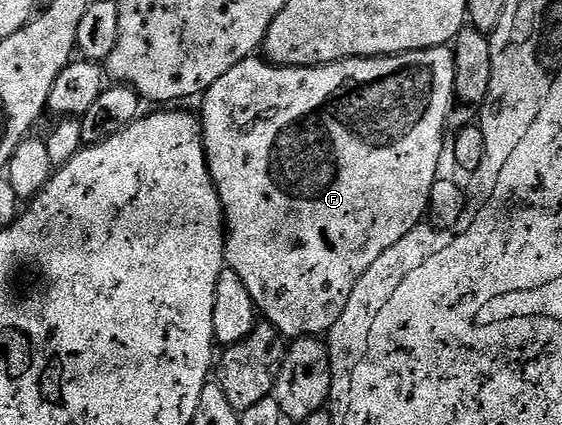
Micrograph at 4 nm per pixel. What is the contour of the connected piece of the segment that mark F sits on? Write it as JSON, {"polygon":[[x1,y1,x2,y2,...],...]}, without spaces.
{"polygon":[[449,47,426,48,423,52,401,52,395,56,372,56,369,58,359,58,356,60,338,60,334,64,321,64,315,68,279,68,276,64,271,64,265,58,251,58,240,62,236,66,232,66,232,70,228,70,228,74,224,74,224,78,220,78,220,82,216,82,201,97,202,112,200,111,200,123,202,125,202,141,206,147,206,161,208,162,208,170,210,177,214,180,214,185,218,191,218,196,222,199,222,210,224,213,224,227,226,229,226,259,228,261,229,271,240,274,240,282,244,282,244,286,248,286,248,294,252,294,254,306,264,317,265,323,273,326,276,331,284,338,301,338,303,336,313,336,322,338,333,328,334,323,340,318,340,314,344,314,344,310,348,306,348,302,352,298,352,292,356,289,356,284,360,282,360,278,364,277,365,272,370,266,386,250,395,246,396,242,400,242,409,231,415,226,423,223,424,217,428,212,428,204,430,191,435,180,439,179,438,163,442,160,442,143,447,143,448,132,446,136,446,120,451,119,452,107,450,103,455,103,454,95,454,79,456,78,456,62,454,61,453,51]]}

